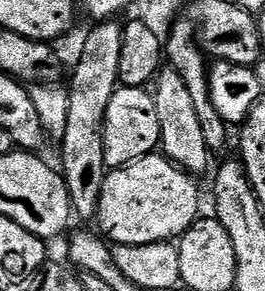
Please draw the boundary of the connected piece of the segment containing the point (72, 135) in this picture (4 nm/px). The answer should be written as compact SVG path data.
M106 20L86 38L82 46L82 59L74 70L74 83L68 86L68 124L62 146L62 175L69 188L73 209L78 213L93 215L98 211L99 193L106 175L102 125L106 122L108 104L119 85L120 48L122 47L122 26L114 20Z

